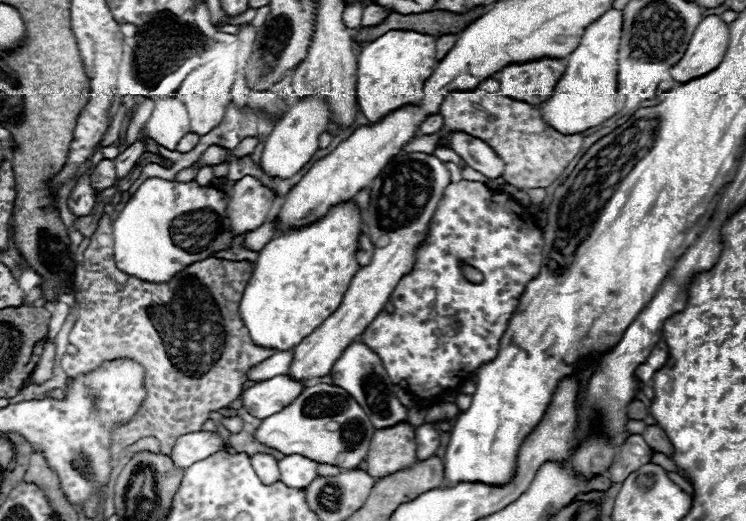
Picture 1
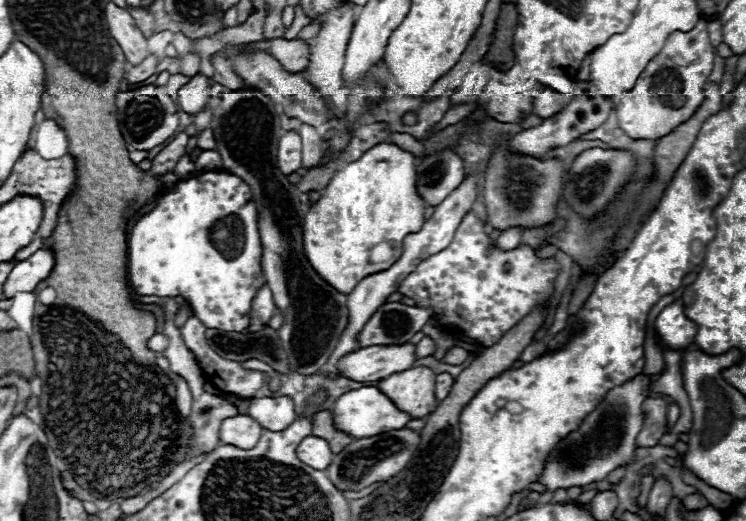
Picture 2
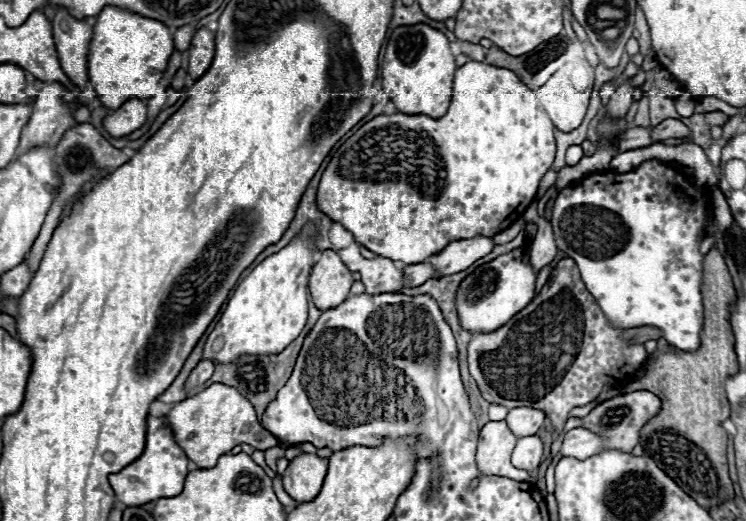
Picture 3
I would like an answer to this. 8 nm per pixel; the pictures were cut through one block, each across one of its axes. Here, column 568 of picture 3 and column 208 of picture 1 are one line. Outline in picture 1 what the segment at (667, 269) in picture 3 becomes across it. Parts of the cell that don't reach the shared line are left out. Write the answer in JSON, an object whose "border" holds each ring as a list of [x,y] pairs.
{"border":[[[160,178],[146,180],[128,200],[112,224],[114,262],[124,274],[144,282],[168,282],[186,266],[228,250],[234,242],[226,214],[230,196],[210,186],[192,182],[170,182]]]}

